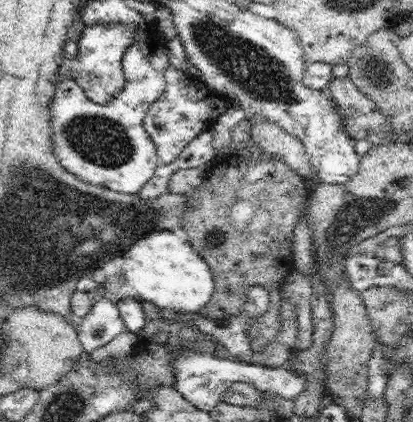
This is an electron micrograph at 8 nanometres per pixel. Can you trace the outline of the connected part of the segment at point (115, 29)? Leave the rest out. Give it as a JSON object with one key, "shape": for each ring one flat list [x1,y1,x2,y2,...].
{"shape":[[119,21,110,24,90,24,84,27,77,42,78,52,72,59,64,59,59,68,59,80,71,76,83,89,85,95,98,104,106,104,125,85,121,63,124,51,137,39,137,30]]}

